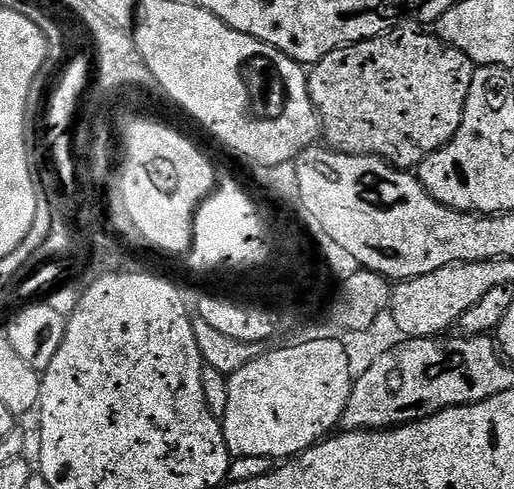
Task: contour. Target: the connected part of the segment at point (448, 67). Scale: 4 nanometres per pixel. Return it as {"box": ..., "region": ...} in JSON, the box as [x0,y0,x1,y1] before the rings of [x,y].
{"box":[307,23,477,171],"region":[[[400,23],[395,28],[390,29],[388,33],[382,33],[376,37],[367,37],[363,41],[358,41],[352,45],[342,45],[337,51],[325,55],[315,65],[310,66],[307,86],[313,107],[319,113],[321,122],[321,133],[325,138],[326,144],[330,148],[337,150],[339,153],[351,153],[354,157],[380,157],[388,165],[395,166],[396,169],[411,171],[418,167],[419,164],[433,151],[445,147],[453,135],[457,135],[457,127],[461,127],[461,119],[465,115],[465,99],[469,99],[469,87],[473,83],[473,75],[477,66],[457,47],[449,47],[434,32],[426,33],[424,26],[419,23]]]}

